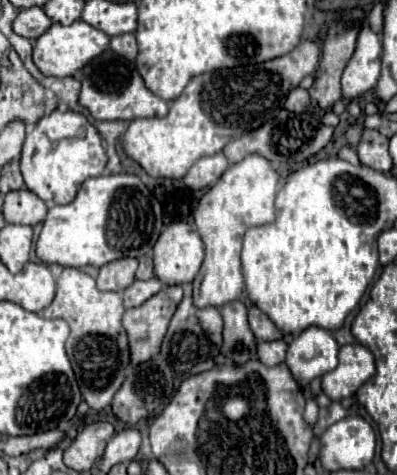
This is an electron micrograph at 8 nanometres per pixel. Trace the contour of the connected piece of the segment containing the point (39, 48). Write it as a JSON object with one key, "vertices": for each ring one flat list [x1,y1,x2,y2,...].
{"vertices":[[76,20,70,26,54,22,38,40,34,46,34,64,40,68,46,76,74,76,78,70,82,70,88,62,92,62,96,56,106,52,110,46,108,34,104,34,98,28,92,28,84,20]]}

